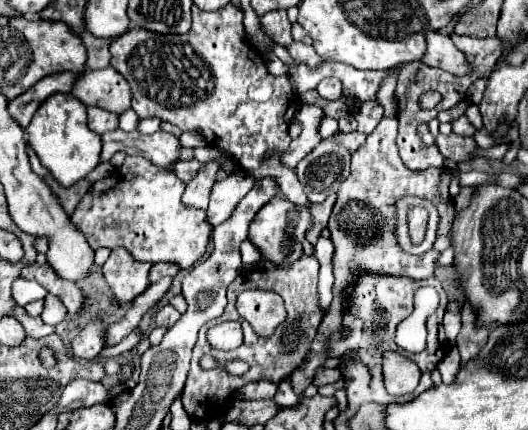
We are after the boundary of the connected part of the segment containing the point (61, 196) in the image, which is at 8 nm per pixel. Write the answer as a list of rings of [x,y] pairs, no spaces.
[[[78,181],[78,183],[76,183],[74,187],[70,187],[70,189],[60,189],[60,187],[56,185],[54,191],[56,191],[56,195],[58,195],[58,201],[62,203],[62,209],[64,209],[66,215],[70,217],[72,211],[78,207],[80,197],[84,195],[84,181]]]

